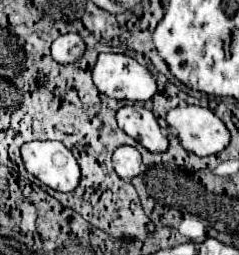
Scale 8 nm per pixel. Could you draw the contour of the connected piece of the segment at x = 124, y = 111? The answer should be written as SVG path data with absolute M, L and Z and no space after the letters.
M144 105L122 107L118 111L116 119L118 119L120 129L124 133L128 133L132 139L136 139L150 153L166 153L168 151L168 147L170 147L168 135L164 135L154 113L148 111Z

